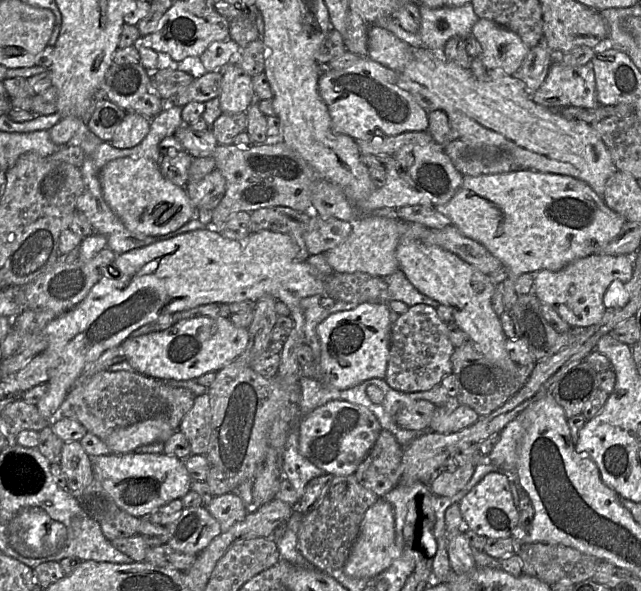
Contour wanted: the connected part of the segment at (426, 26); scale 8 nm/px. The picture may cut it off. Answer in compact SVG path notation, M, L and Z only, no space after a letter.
M471 3L459 7L431 8L419 4L418 7L421 14L421 28L417 33L403 29L392 16L382 17L373 25L392 32L413 49L425 48L430 52L442 53L448 40L456 36L462 38L469 36L479 20Z

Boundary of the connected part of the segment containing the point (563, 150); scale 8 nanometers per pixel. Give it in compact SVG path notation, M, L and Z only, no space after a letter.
M416 50L413 59L400 73L399 80L428 113L442 110L447 114L456 138L500 147L510 153L517 169L571 176L585 182L602 196L608 179L617 169L592 125L568 119L535 103L516 75L499 70L488 72L489 79L480 81L469 69Z

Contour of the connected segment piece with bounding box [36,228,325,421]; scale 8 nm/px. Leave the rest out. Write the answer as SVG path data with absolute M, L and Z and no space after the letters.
M198 229L119 254L110 271L100 278L82 302L46 325L48 346L45 352L50 356L50 376L47 392L36 404L37 409L43 418L55 421L54 416L59 413L59 407L85 366L97 360L106 350L120 346L134 331L156 322L160 316L173 315L210 303L231 304L252 300L256 301L257 305L263 296L272 296L277 301L285 303L291 311L294 327L281 352L277 376L288 384L298 383L301 377L297 352L305 343L305 316L301 300L317 294L325 295L325 283L311 272L307 262L297 260L297 248L292 238L287 234L269 230L251 233L240 240L232 240L214 230Z

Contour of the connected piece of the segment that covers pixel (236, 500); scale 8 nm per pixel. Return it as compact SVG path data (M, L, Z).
M235 491L215 496L206 507L219 522L221 531L227 531L248 514L247 507Z

